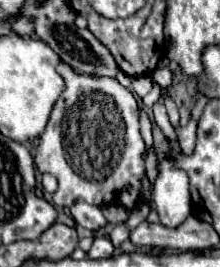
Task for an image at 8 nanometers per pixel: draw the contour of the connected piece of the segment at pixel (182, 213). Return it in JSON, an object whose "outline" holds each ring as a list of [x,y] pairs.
{"outline":[[[173,157],[159,159],[157,179],[153,183],[153,203],[161,217],[161,225],[177,227],[191,213],[189,177],[183,169],[175,167]]]}

